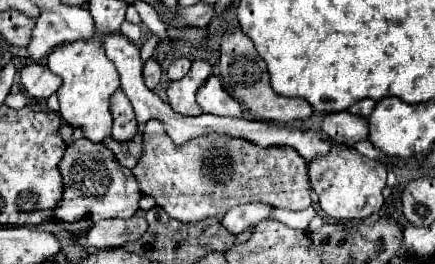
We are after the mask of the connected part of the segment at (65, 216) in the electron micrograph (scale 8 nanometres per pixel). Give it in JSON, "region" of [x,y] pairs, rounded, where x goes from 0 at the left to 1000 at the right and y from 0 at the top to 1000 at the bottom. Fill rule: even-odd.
{"region":[[[200,523],[168,530],[136,614],[145,674],[145,742],[122,803],[140,841],[209,833],[228,841],[241,826],[301,826],[320,795],[320,705],[306,652],[287,644],[264,583],[241,545],[218,545]]]}

